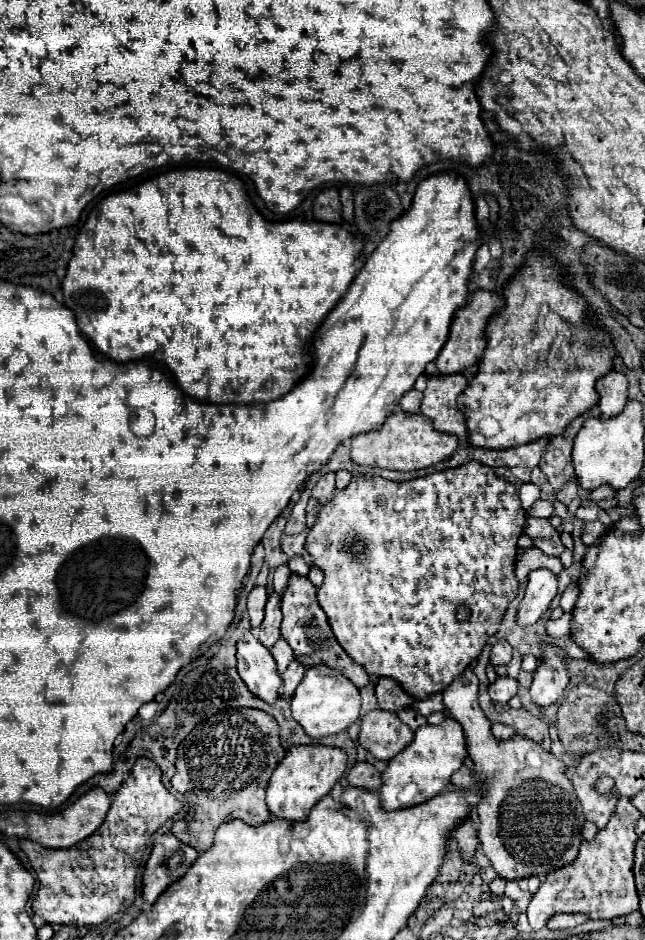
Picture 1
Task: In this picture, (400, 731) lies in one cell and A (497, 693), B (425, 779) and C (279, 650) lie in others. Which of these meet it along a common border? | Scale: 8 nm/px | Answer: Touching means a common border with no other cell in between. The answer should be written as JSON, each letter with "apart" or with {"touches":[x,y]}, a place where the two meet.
{"A":"apart","B":{"touches":[405,747]},"C":"apart"}

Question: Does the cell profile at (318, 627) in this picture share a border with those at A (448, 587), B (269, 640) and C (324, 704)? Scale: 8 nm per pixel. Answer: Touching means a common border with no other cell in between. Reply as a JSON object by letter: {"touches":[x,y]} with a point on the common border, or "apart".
{"A":{"touches":[335,635]},"B":{"touches":[282,616]},"C":{"touches":[343,675]}}

